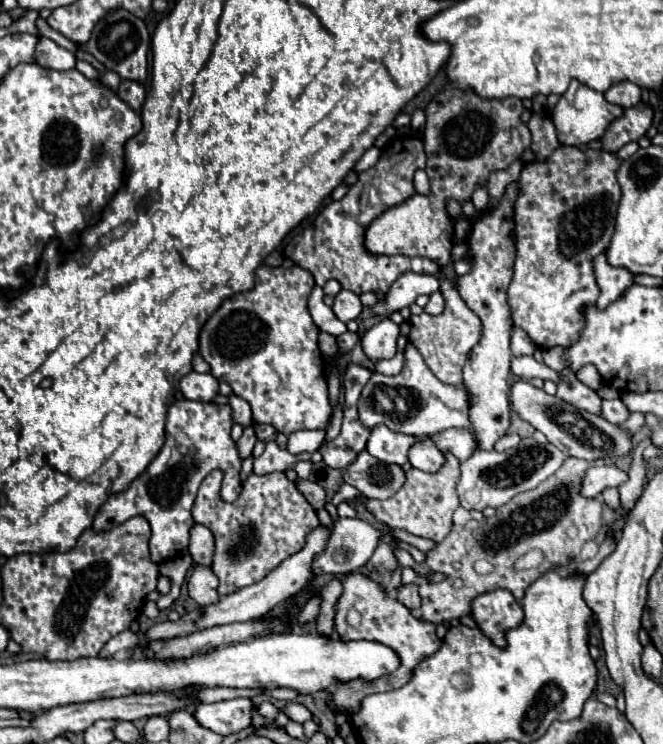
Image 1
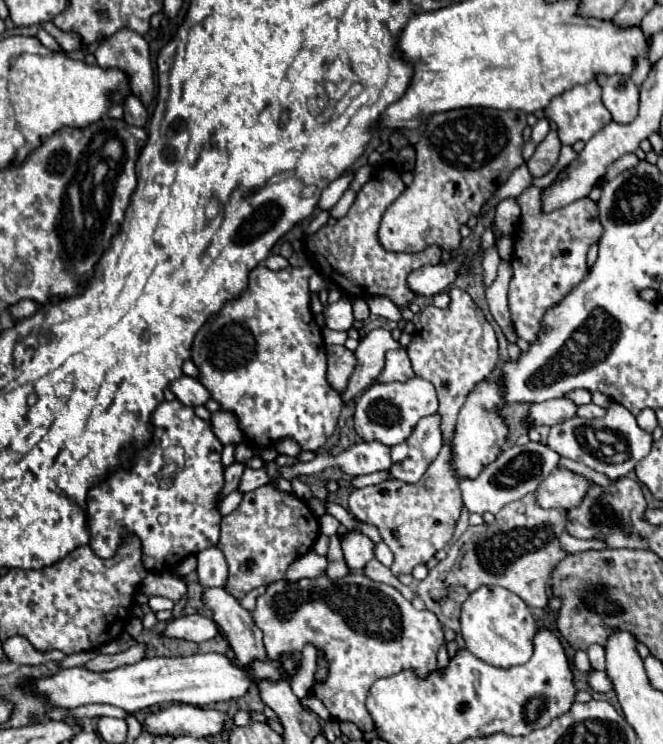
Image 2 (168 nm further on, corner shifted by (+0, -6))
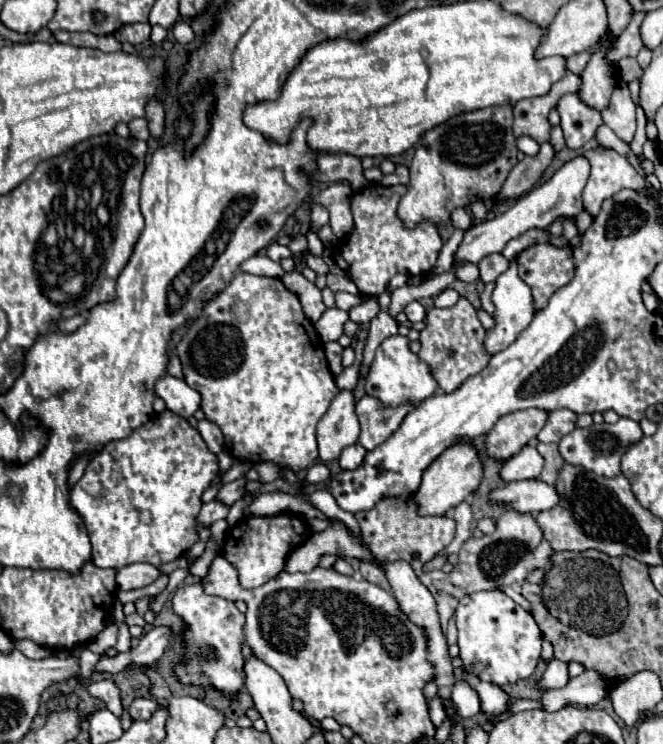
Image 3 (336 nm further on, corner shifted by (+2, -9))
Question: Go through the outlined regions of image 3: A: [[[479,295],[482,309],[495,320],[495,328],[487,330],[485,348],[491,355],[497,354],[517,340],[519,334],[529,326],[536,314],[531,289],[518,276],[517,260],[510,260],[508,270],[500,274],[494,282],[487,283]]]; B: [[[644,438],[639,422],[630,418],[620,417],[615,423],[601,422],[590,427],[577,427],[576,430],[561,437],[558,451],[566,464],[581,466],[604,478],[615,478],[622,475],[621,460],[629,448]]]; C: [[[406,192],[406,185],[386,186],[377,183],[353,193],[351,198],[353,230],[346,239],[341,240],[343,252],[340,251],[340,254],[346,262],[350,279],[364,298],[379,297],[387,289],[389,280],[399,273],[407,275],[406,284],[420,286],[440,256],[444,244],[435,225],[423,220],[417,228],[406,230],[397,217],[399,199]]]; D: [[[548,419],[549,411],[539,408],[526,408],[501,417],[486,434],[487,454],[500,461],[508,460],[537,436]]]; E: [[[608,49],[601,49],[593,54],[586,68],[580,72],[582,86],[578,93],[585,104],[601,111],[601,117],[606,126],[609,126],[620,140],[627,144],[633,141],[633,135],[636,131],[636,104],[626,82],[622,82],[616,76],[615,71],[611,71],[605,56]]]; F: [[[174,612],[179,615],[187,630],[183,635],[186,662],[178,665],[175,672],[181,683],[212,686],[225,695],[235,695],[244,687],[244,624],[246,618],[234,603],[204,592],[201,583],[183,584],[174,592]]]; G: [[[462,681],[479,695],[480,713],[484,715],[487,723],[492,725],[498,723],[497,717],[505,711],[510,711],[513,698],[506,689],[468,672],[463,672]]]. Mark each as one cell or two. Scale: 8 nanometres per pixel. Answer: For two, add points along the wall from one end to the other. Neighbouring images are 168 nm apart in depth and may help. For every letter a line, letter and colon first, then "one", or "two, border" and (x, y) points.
A: two, border (494, 281), (495, 285), (491, 294), (491, 301), (494, 307), (492, 316)
B: one
C: one
D: one
E: two, border (619, 80), (612, 89), (608, 103), (602, 111)
F: one
G: one

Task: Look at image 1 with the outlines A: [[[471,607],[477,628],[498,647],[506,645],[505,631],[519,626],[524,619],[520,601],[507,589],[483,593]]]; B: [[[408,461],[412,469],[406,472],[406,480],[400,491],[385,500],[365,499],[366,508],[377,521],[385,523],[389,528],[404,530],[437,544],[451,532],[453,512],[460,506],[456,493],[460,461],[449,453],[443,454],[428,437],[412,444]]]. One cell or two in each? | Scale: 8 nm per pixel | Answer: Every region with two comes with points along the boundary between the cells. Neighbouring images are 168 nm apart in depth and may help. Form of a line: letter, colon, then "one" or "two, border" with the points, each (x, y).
A: one
B: two, border (444, 454), (443, 464), (434, 472), (427, 472), (415, 467), (412, 468)

